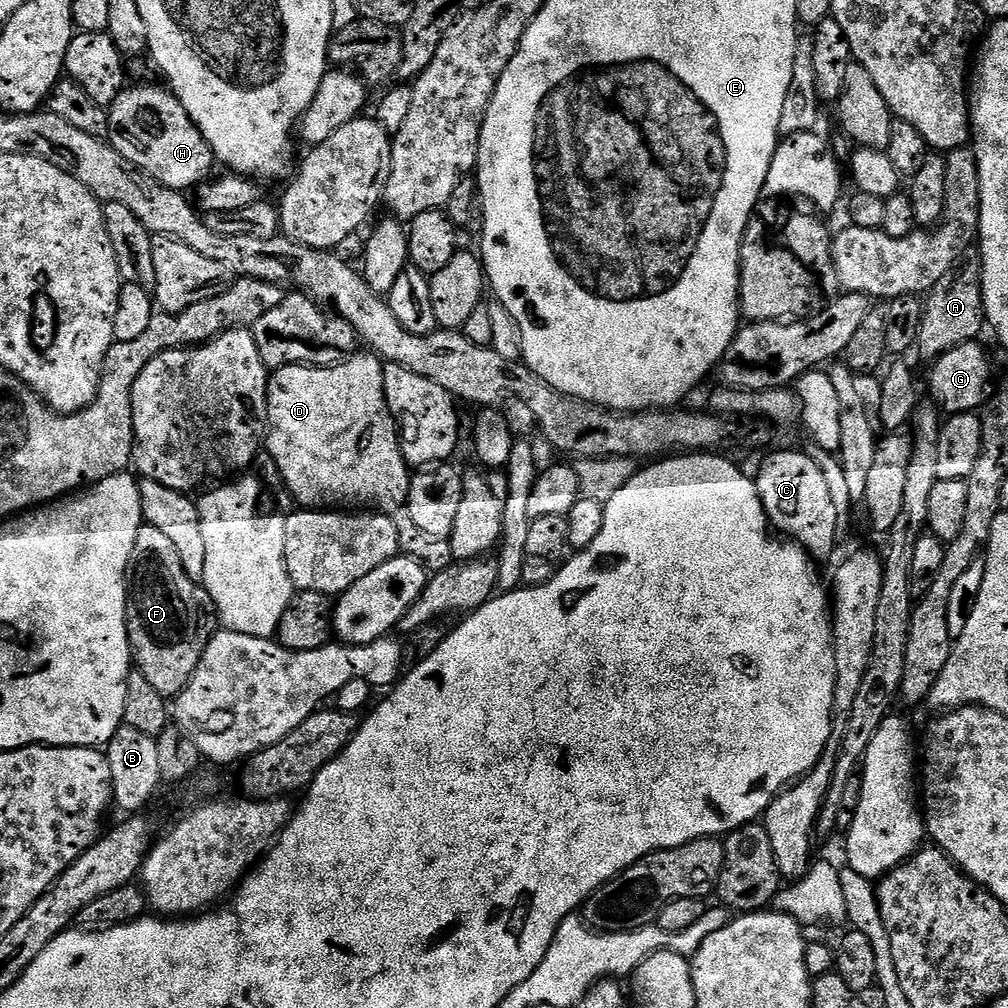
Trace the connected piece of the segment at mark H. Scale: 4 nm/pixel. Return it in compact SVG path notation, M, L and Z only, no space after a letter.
M148 84L131 88L121 92L108 108L107 139L112 147L162 186L192 190L205 183L213 175L212 148L190 114L186 114L180 99L171 91L159 92Z

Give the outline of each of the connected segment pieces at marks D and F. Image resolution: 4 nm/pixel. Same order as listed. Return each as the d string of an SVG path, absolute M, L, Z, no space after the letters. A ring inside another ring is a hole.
M353 354L343 362L332 365L331 368L319 366L305 366L302 364L291 364L285 368L275 369L268 378L268 399L266 401L266 412L268 408L268 440L266 436L266 452L272 455L288 492L297 500L299 507L304 510L363 510L366 512L382 512L385 514L396 514L408 503L408 491L410 490L410 465L404 461L404 455L400 449L400 437L396 427L396 421L390 414L388 404L384 400L384 364L379 356L367 354L360 356Z
M145 523L141 524L138 530L138 538L134 538L134 550L130 550L126 583L128 585L128 641L132 647L132 662L135 671L140 672L142 678L146 678L146 682L150 682L150 686L154 686L154 690L158 690L158 694L162 694L165 698L175 698L190 682L190 678L210 642L213 631L217 627L218 613L214 602L203 583L191 580L186 574L186 570L182 570L182 562L178 558L178 550L174 550L174 542L170 542L170 538L166 538L166 534L162 534L162 530L154 530L154 526Z

